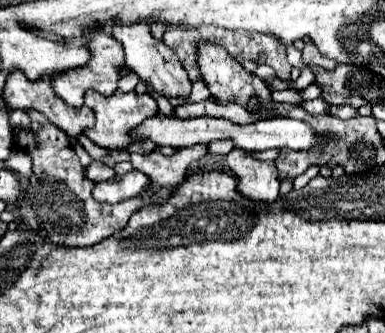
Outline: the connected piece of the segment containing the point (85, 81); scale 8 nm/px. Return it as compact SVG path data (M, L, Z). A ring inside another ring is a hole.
M86 29L84 39L86 39L86 49L90 51L90 63L86 63L86 67L74 67L70 71L64 71L62 75L50 75L54 91L72 107L84 105L84 93L88 89L94 89L102 95L112 95L118 89L118 79L120 79L118 71L120 71L120 65L124 63L124 49L114 37L102 31Z

